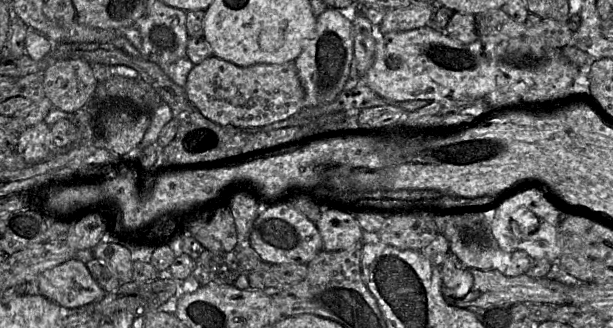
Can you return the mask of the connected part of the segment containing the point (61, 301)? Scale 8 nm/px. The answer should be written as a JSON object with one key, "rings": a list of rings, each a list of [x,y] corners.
{"rings":[[[79,259],[69,260],[39,274],[36,288],[63,310],[89,308],[107,295]]]}

